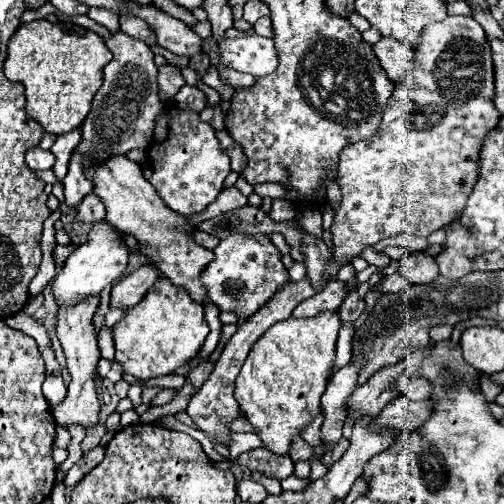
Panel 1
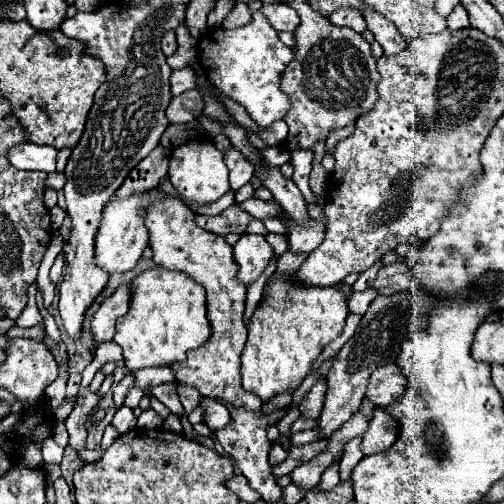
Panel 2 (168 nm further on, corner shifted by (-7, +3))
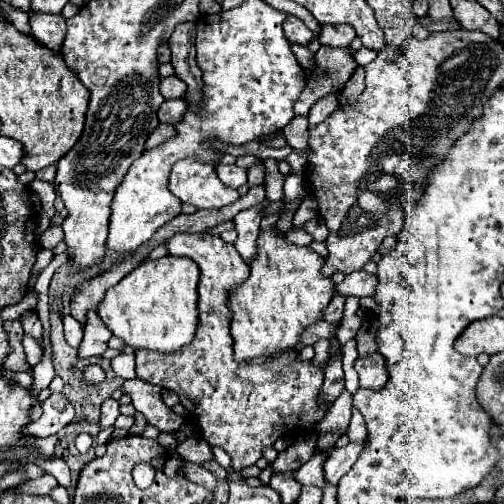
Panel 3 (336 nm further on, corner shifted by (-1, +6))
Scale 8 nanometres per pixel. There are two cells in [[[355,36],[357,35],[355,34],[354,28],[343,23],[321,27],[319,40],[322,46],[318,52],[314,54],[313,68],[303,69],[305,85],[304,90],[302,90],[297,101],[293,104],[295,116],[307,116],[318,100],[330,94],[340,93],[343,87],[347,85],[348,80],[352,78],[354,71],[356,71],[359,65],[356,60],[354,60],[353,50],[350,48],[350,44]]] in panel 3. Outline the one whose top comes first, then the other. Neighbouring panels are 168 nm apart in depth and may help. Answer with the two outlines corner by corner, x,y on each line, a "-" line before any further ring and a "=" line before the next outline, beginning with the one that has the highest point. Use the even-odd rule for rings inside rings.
343,23
337,25
325,25
319,31
319,40
322,45
331,47
350,47
354,40
355,30
350,25
=
322,45
313,60
313,68
303,69
305,85
293,104
295,116
307,116
318,100
340,93
359,65
350,47

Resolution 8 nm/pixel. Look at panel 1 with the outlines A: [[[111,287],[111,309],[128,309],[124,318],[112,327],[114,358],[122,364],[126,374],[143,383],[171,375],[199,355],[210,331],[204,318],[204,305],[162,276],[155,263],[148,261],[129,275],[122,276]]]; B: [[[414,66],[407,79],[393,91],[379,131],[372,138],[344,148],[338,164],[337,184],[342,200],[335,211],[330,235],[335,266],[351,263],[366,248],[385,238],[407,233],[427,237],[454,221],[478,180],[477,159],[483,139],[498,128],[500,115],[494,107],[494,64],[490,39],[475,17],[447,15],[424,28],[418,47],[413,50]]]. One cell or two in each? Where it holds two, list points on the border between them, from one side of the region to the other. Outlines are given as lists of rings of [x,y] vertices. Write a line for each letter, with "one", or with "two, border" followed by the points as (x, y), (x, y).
A: two, border (161, 274), (144, 296), (128, 309)
B: one

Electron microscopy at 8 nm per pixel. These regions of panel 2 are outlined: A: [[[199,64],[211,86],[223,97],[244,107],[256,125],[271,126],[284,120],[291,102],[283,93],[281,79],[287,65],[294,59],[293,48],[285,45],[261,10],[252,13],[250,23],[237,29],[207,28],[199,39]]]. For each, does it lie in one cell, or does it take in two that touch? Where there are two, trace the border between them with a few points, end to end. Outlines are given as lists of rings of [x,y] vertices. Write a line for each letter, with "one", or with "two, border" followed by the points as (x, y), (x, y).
A: one

